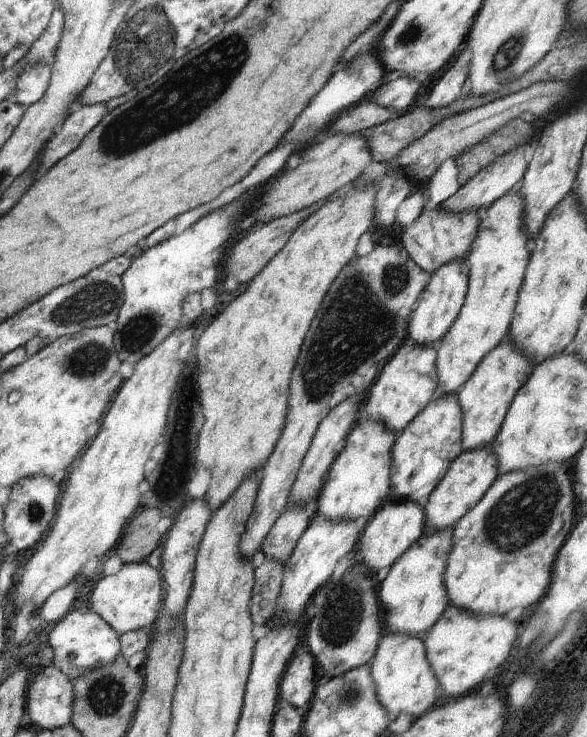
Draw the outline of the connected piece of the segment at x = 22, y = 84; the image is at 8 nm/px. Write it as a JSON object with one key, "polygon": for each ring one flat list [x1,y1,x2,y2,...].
{"polygon":[[33,66,25,70,17,82,17,92,13,92,9,101,27,107,40,102,47,94,51,78,50,66]]}

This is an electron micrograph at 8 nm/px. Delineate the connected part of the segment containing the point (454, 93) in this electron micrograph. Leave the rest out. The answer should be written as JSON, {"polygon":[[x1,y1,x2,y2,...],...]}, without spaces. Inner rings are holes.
{"polygon":[[453,66,447,69,429,95,426,106,441,110,441,108,453,105,453,102,463,94,466,85,465,80,467,80,466,66,463,66,463,68]]}

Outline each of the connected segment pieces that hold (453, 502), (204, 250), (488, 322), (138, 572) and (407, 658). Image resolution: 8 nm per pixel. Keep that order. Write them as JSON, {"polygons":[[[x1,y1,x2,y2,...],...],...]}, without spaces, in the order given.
{"polygons":[[[490,444,479,450,467,450,459,453,451,470,439,484,438,489,431,493,424,509,426,510,426,528,431,530,451,530,458,524,467,512,474,508,482,500,487,489,498,478,499,467,494,451,490,450]],[[243,196,241,202,207,214,185,232,149,248,132,261,124,275,125,304,117,320,115,334,115,346,118,347,122,362,136,364,155,352,185,323,183,300,189,294,197,294,215,286,219,276,217,262,223,258,219,255,231,238,231,230,237,228,235,216,237,210,245,206,243,200,247,200,247,196]],[[517,190,487,207,474,244,464,258,466,266,471,266,471,290,466,291,467,306,463,306,463,314,459,314,458,321,436,346,441,396,458,395,482,359,509,333,531,243,523,230,522,213,523,200]],[[148,562,124,564,116,574,108,577,96,577,87,593,92,610,120,635,122,656,129,657,137,652,148,652,153,637,142,628,149,628,157,618,163,603,163,576]],[[388,632,379,643,375,662,371,663,371,676,378,690,379,702,383,703,392,719,409,715,413,720,425,716,441,695,439,679,427,658,426,643,414,634]]]}

